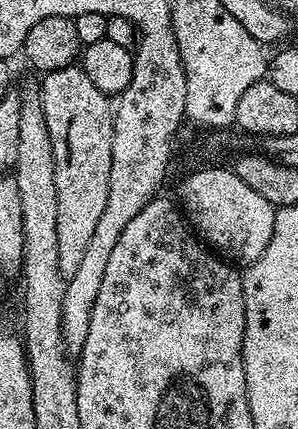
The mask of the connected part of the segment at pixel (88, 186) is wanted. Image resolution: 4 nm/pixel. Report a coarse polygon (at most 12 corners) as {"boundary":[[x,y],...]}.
{"boundary":[[82,66],[39,96],[57,265],[77,273],[109,197],[113,103]]}

